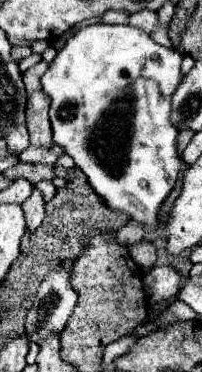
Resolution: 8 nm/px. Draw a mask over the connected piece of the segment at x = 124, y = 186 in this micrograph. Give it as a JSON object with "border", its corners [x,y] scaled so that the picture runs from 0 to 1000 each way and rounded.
{"border":[[[465,62],[406,73],[327,110],[208,207],[208,245],[257,272],[248,325],[267,384],[366,427],[366,444],[406,454],[455,508],[535,556],[634,573],[644,589],[673,589],[713,610],[772,610],[782,556],[851,513],[891,465],[891,422],[871,411],[881,352],[842,331],[842,255],[891,223],[891,169],[901,148],[881,137],[782,121],[673,73]]]}

